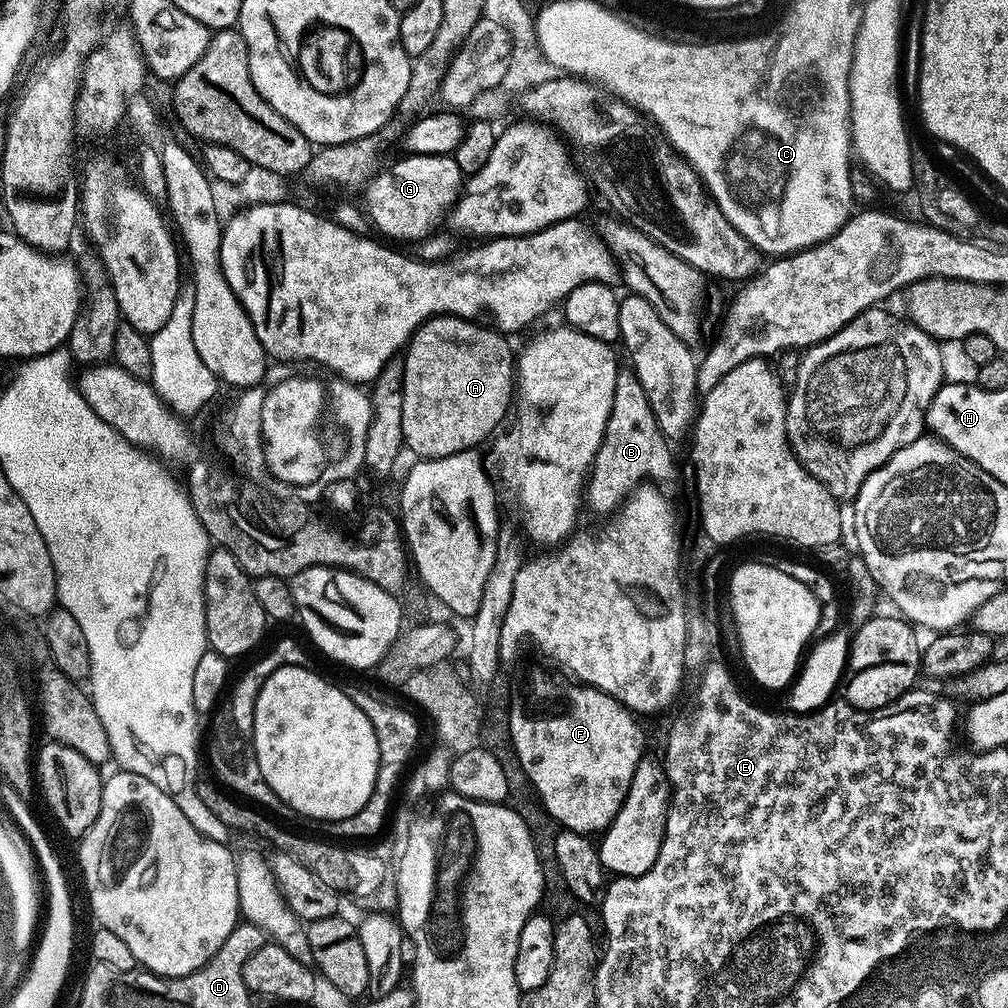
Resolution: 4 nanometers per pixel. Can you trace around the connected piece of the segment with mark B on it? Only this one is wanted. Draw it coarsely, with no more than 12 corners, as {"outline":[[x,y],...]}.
{"outline":[[636,376],[614,406],[586,481],[587,511],[615,513],[676,460]]}

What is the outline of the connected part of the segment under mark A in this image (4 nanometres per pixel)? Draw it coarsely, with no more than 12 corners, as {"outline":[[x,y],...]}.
{"outline":[[433,316],[403,349],[403,447],[471,452],[514,404],[514,348]]}

